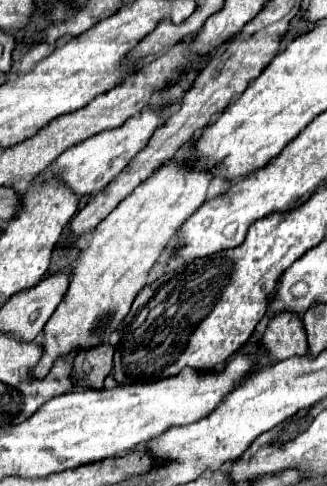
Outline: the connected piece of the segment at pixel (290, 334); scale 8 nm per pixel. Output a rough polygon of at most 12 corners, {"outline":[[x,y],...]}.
{"outline":[[292,312],[268,318],[262,334],[272,360],[306,354],[302,318]]}

